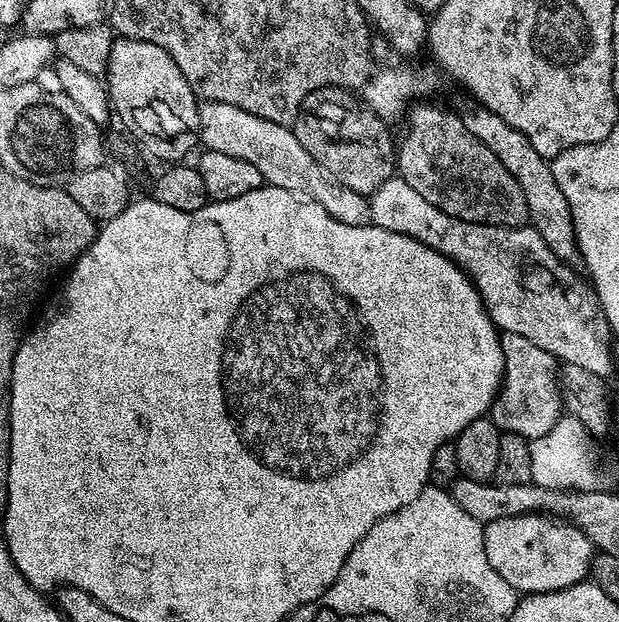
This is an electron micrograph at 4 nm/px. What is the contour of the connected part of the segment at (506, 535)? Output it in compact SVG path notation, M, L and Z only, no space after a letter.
M528 513L488 522L485 525L485 550L487 563L491 563L491 567L495 567L495 571L499 571L499 575L503 575L503 579L507 579L507 583L511 583L511 587L521 595L550 593L553 589L566 589L578 585L580 581L590 576L595 556L593 544L576 525L540 513Z

